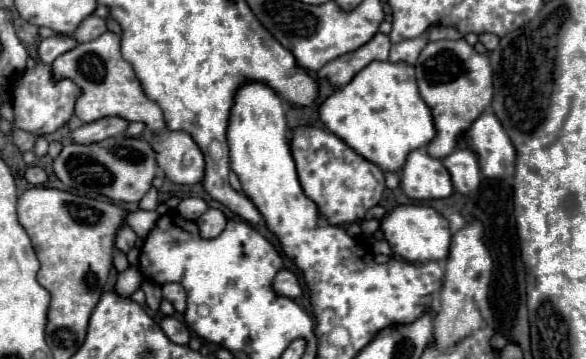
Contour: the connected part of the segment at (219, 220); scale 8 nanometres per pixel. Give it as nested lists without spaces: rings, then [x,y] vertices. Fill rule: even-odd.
[[[208,209],[200,219],[198,219],[198,227],[200,227],[200,235],[210,239],[222,233],[222,229],[226,227],[226,217],[220,209]]]

